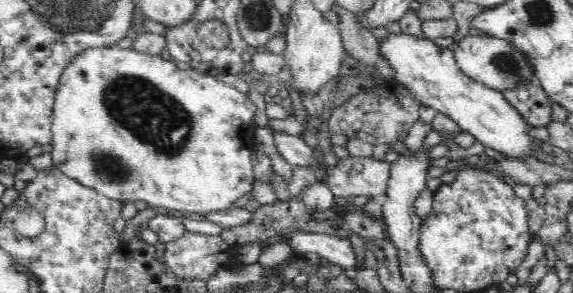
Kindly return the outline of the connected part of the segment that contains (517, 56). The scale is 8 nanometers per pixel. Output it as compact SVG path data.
M468 34L459 40L458 46L454 50L454 55L457 65L461 67L463 73L495 90L503 92L503 90L513 90L513 88L527 86L527 84L539 84L539 79L535 75L531 59L527 57L527 53L523 53L509 39L487 34L475 36Z

